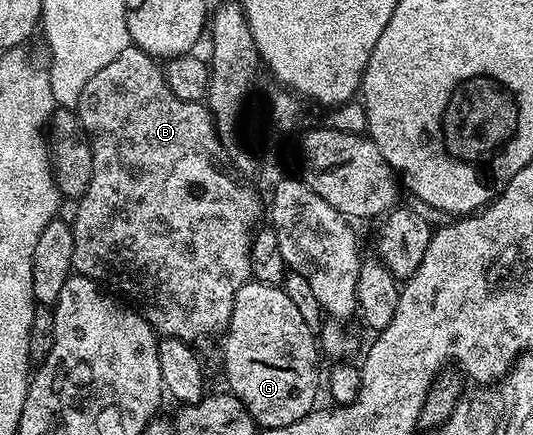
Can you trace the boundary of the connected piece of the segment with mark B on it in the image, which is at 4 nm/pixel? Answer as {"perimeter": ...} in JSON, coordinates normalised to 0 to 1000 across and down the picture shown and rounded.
{"perimeter":[[[244,101],[238,110],[231,110],[231,120],[223,120],[223,129],[216,129],[216,138],[208,138],[208,147],[201,147],[201,156],[178,166],[178,175],[163,184],[163,202],[156,202],[148,221],[141,260],[158,292],[167,336],[174,345],[174,375],[182,382],[182,400],[171,395],[167,430],[150,455],[146,494],[133,513],[139,538],[137,621],[189,653],[206,648],[208,655],[221,657],[238,683],[251,685],[259,694],[255,701],[263,720],[272,724],[272,733],[296,770],[334,777],[356,791],[370,791],[375,777],[385,777],[390,768],[413,770],[430,747],[445,667],[456,662],[456,653],[471,639],[467,591],[475,533],[484,517],[482,499],[490,492],[490,464],[482,457],[473,425],[463,423],[458,437],[445,437],[445,428],[437,428],[437,416],[430,418],[439,402],[433,398],[422,409],[422,402],[432,395],[428,389],[422,389],[417,400],[407,400],[407,389],[400,391],[400,368],[394,356],[385,356],[381,345],[392,317],[396,326],[396,301],[402,297],[390,241],[377,234],[345,234],[328,221],[315,198],[308,159],[298,149],[296,136]]]}

